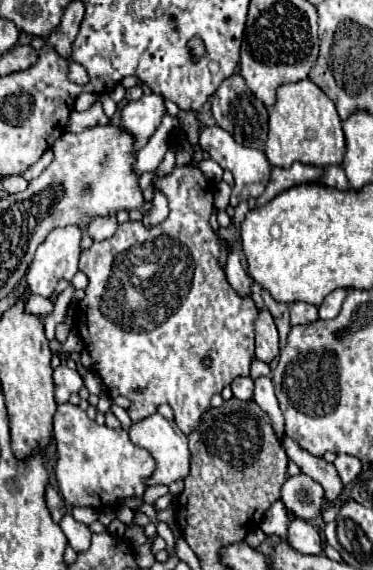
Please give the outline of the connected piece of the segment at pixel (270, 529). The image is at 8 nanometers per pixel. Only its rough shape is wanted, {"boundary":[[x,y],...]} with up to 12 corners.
{"boundary":[[282,499],[266,512],[261,530],[267,537],[275,534],[286,541],[288,510]]}

